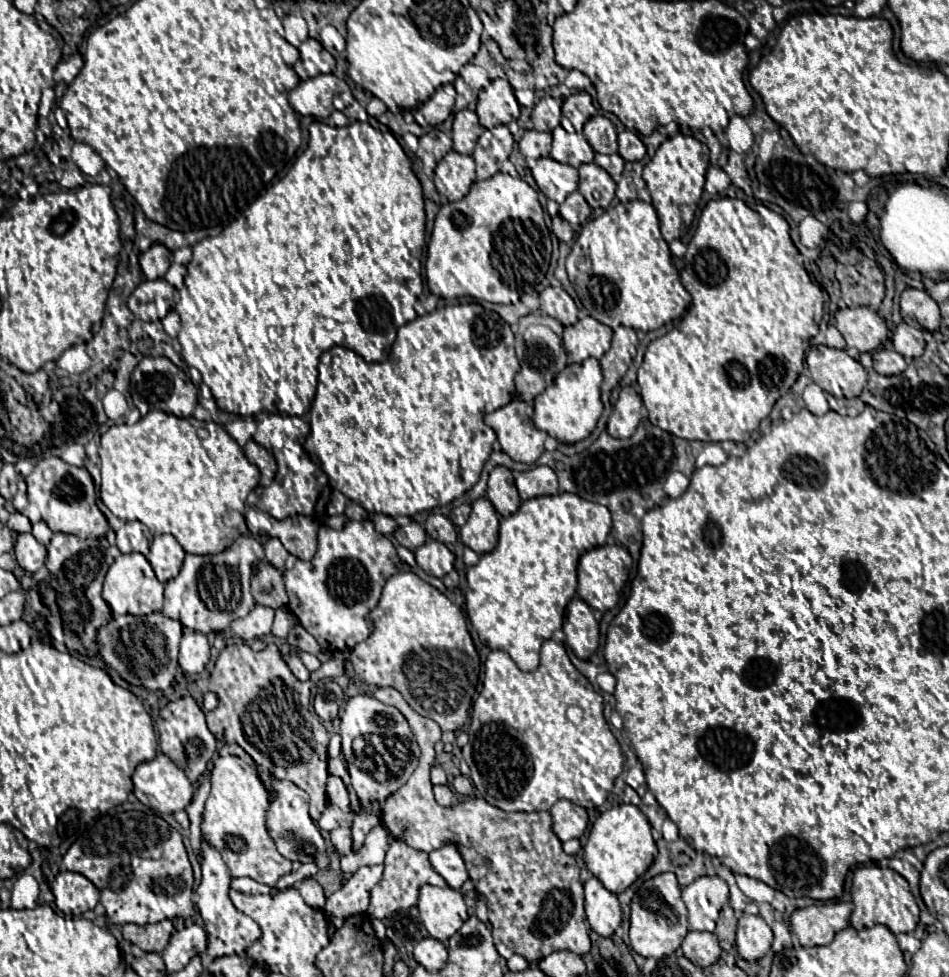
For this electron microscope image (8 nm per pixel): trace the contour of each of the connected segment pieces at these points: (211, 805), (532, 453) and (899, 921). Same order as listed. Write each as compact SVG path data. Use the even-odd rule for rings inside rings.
M235 755L215 757L211 769L211 793L205 801L201 833L223 855L233 877L251 877L257 883L275 887L277 879L291 873L291 861L285 859L265 827L265 811L269 809L267 789L257 771Z
M513 399L509 405L489 413L485 423L495 431L501 449L519 463L535 463L543 455L545 431L539 431L531 421L531 407Z
M877 865L857 867L853 873L853 915L851 915L851 927L863 929L873 927L877 923L891 929L891 933L911 933L917 929L919 923L919 907L915 903L915 897L911 893L911 887L905 877L891 869L881 869Z

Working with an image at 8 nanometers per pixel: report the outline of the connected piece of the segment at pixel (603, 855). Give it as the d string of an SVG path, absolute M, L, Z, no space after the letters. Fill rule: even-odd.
M617 805L597 817L589 831L587 845L583 847L587 869L611 891L623 893L633 885L657 857L657 845L651 837L651 825L635 805Z

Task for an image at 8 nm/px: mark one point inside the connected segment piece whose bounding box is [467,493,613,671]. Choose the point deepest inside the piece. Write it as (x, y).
(516, 595)

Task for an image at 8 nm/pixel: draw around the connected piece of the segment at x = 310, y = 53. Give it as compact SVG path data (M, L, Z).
M308 38L298 48L300 57L293 66L301 80L331 73L336 65L334 57L315 39Z

